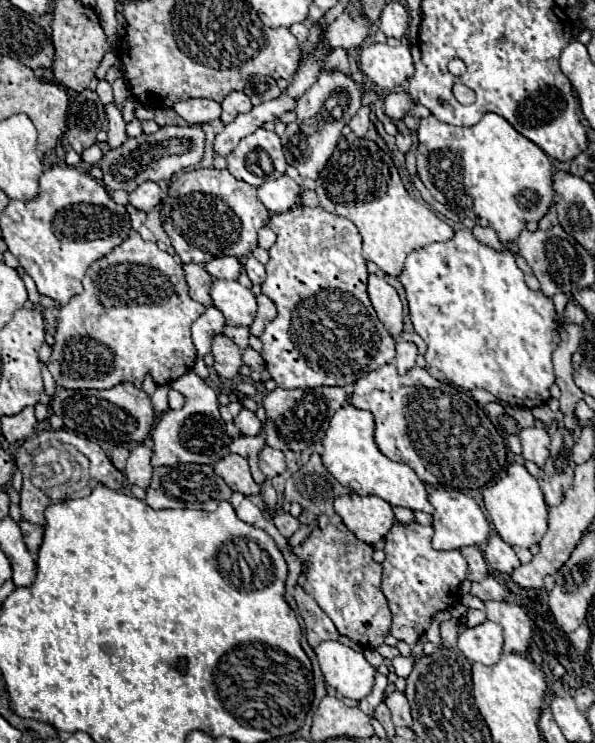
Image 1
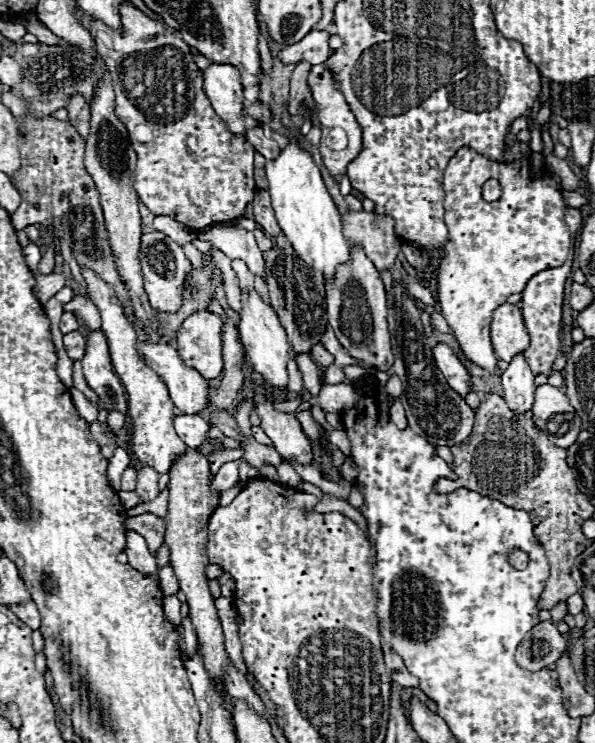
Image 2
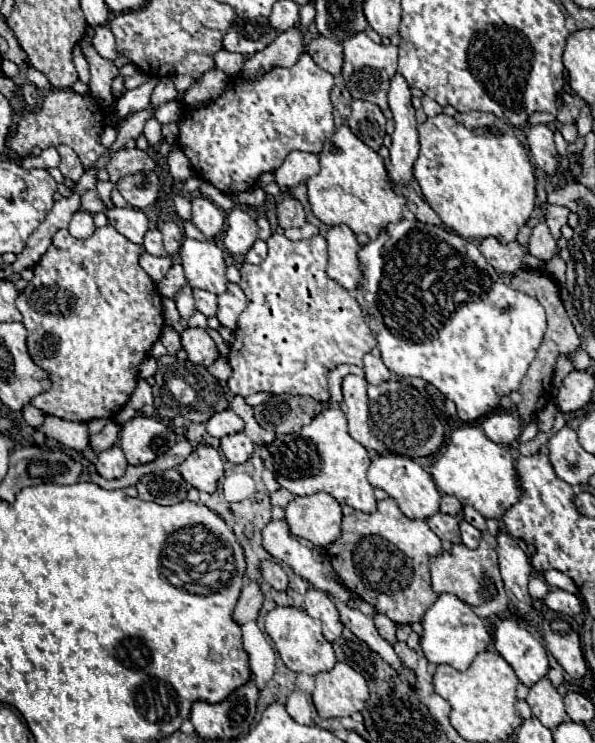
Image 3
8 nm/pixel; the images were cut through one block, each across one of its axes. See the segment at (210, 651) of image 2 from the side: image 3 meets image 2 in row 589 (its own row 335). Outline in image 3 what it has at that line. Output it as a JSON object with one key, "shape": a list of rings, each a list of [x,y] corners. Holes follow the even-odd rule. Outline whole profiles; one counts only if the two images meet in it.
{"shape":[[[186,328],[180,340],[182,340],[182,348],[188,354],[188,360],[192,360],[198,366],[208,368],[220,356],[214,340],[208,336],[204,328]]]}

